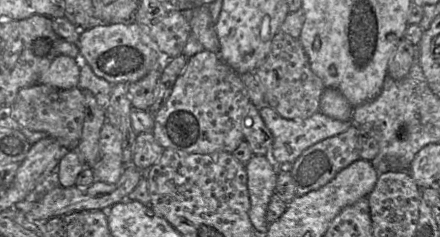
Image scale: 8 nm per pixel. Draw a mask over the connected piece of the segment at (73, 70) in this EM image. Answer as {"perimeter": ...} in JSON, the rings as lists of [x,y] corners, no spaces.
{"perimeter":[[[58,54],[50,66],[39,76],[40,83],[59,89],[78,87],[80,80],[80,66],[75,58]]]}

